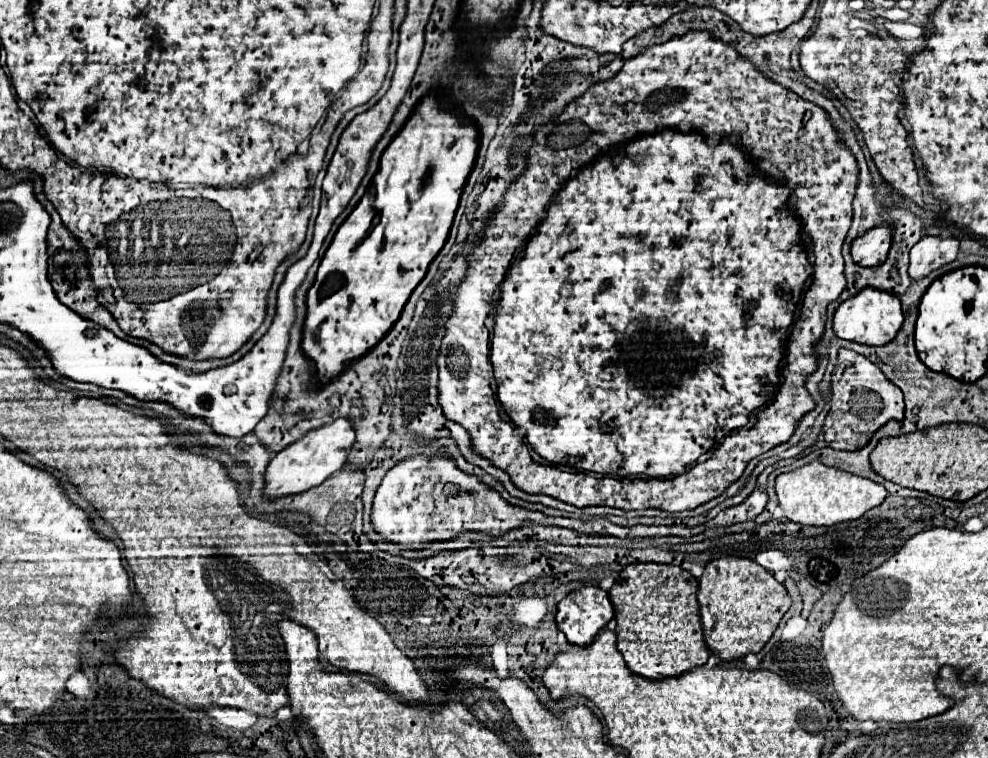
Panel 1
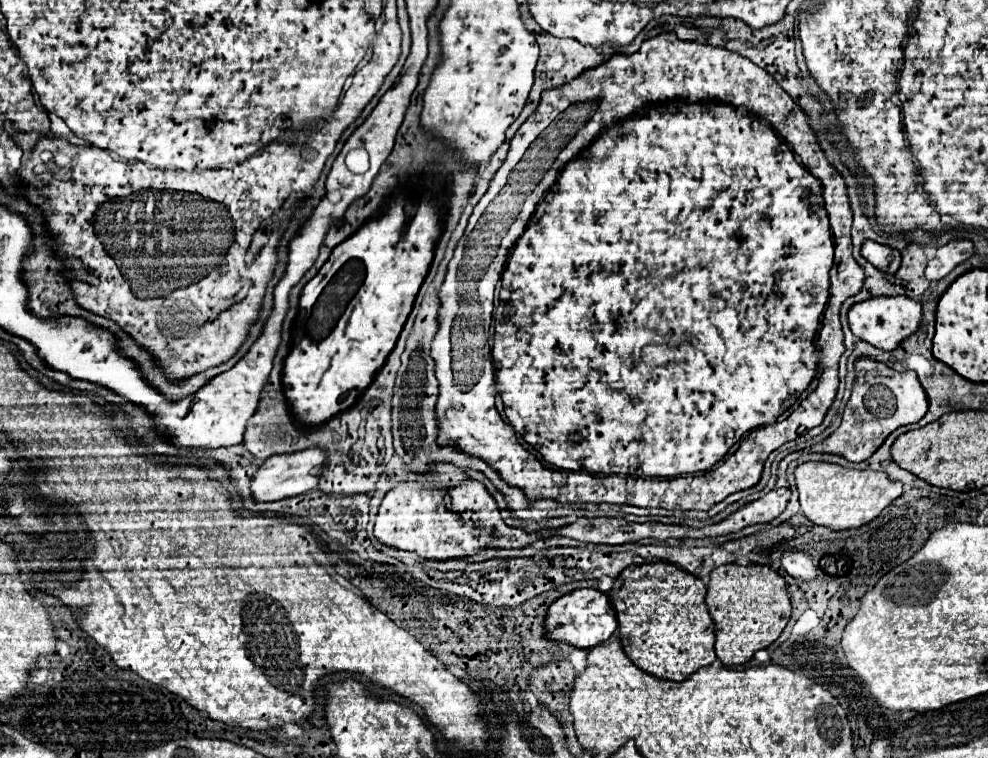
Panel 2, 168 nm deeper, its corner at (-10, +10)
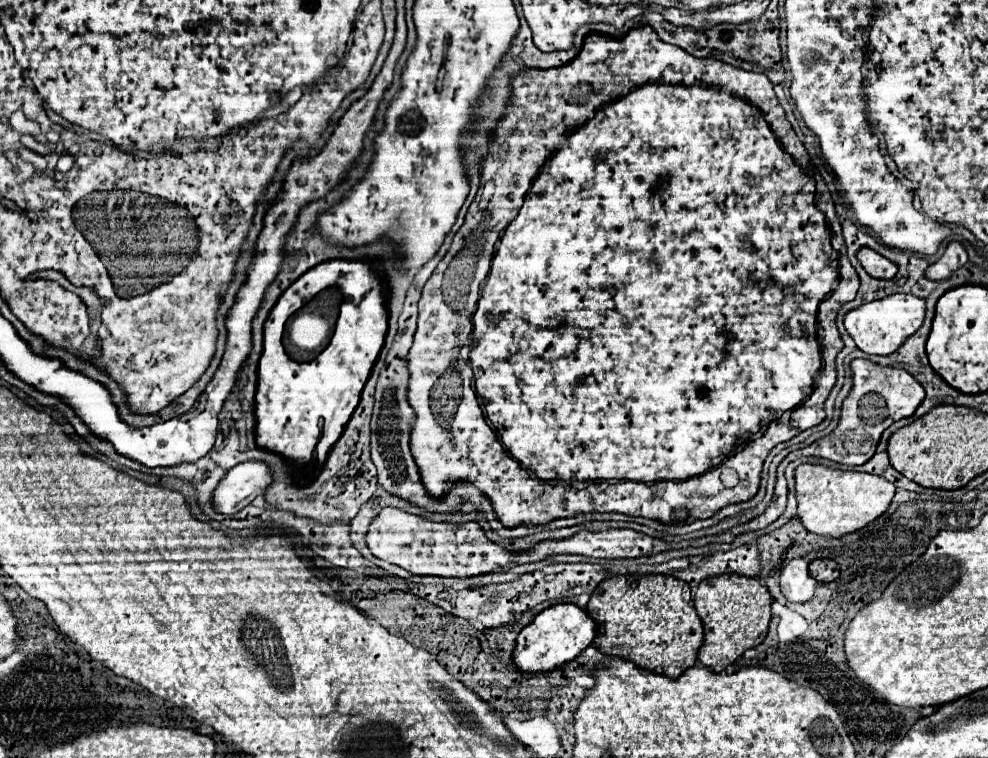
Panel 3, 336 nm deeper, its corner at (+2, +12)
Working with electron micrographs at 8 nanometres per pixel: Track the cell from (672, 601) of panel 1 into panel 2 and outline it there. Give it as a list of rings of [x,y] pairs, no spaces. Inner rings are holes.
[[[650,562],[642,566],[626,568],[616,580],[612,590],[608,592],[610,604],[616,612],[618,630],[620,630],[620,642],[628,658],[644,672],[682,682],[690,674],[694,674],[702,666],[710,666],[716,660],[714,654],[714,622],[708,614],[708,608],[704,604],[706,586],[700,578],[676,568],[674,564],[666,562]]]

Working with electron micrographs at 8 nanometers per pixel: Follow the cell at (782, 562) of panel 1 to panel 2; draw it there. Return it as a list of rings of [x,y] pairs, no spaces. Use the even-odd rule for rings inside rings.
[[[786,552],[782,556],[782,568],[798,582],[810,582],[818,576],[818,566],[804,552]]]

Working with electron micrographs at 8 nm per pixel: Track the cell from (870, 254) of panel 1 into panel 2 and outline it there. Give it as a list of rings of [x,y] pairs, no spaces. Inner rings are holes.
[[[866,240],[866,242],[862,244],[862,256],[864,256],[872,266],[876,266],[878,270],[888,272],[888,274],[894,274],[894,272],[900,268],[900,252],[888,248],[888,246],[876,244],[876,242],[872,242],[872,240]]]

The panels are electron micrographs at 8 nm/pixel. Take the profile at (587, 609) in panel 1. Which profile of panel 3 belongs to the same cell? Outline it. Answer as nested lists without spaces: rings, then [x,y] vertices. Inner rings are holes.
[[[558,602],[536,614],[536,618],[518,634],[514,662],[522,672],[550,672],[564,662],[574,660],[596,636],[596,622],[588,612],[572,602]]]

